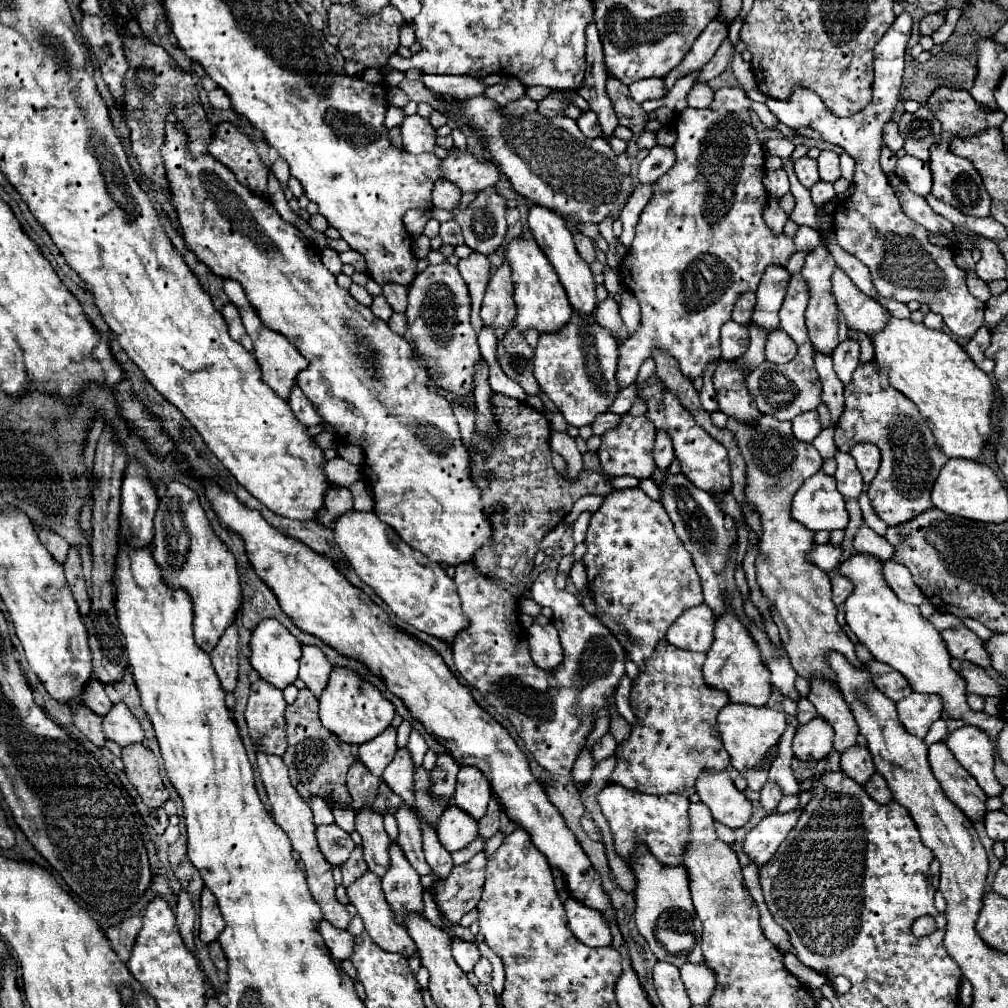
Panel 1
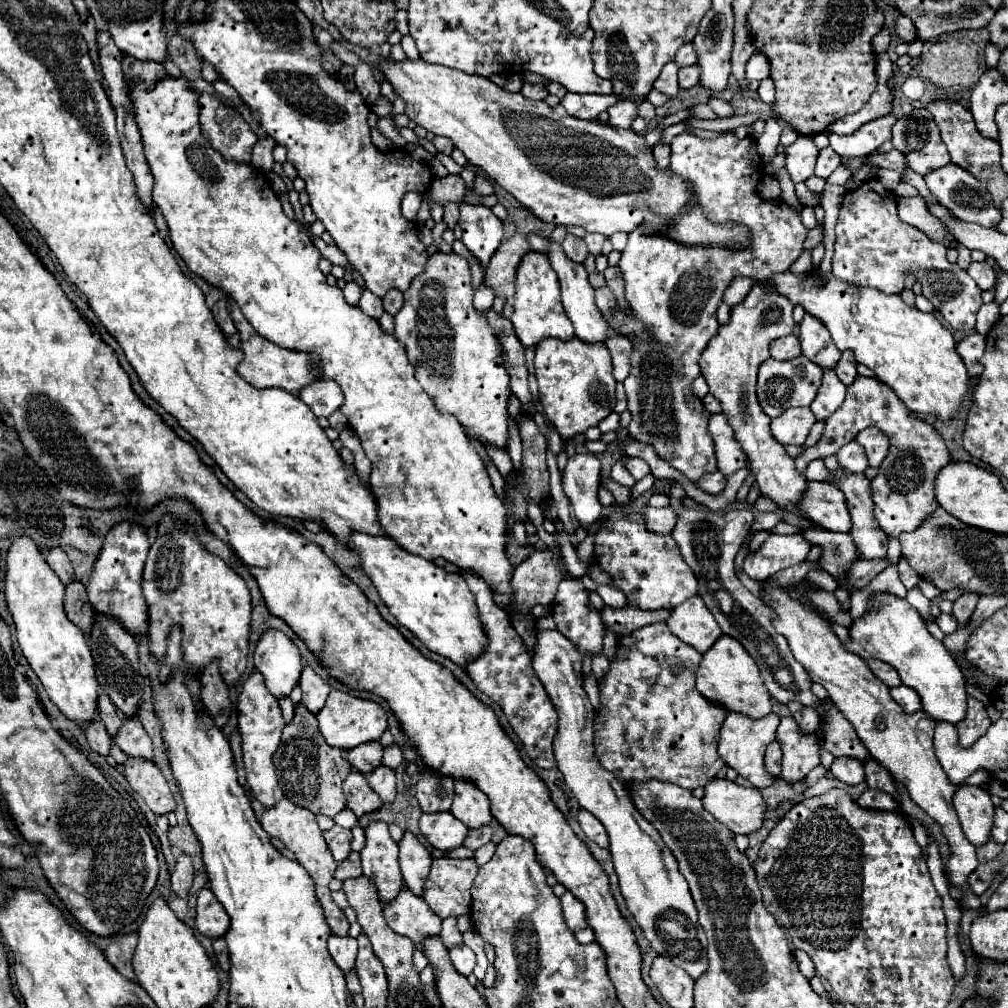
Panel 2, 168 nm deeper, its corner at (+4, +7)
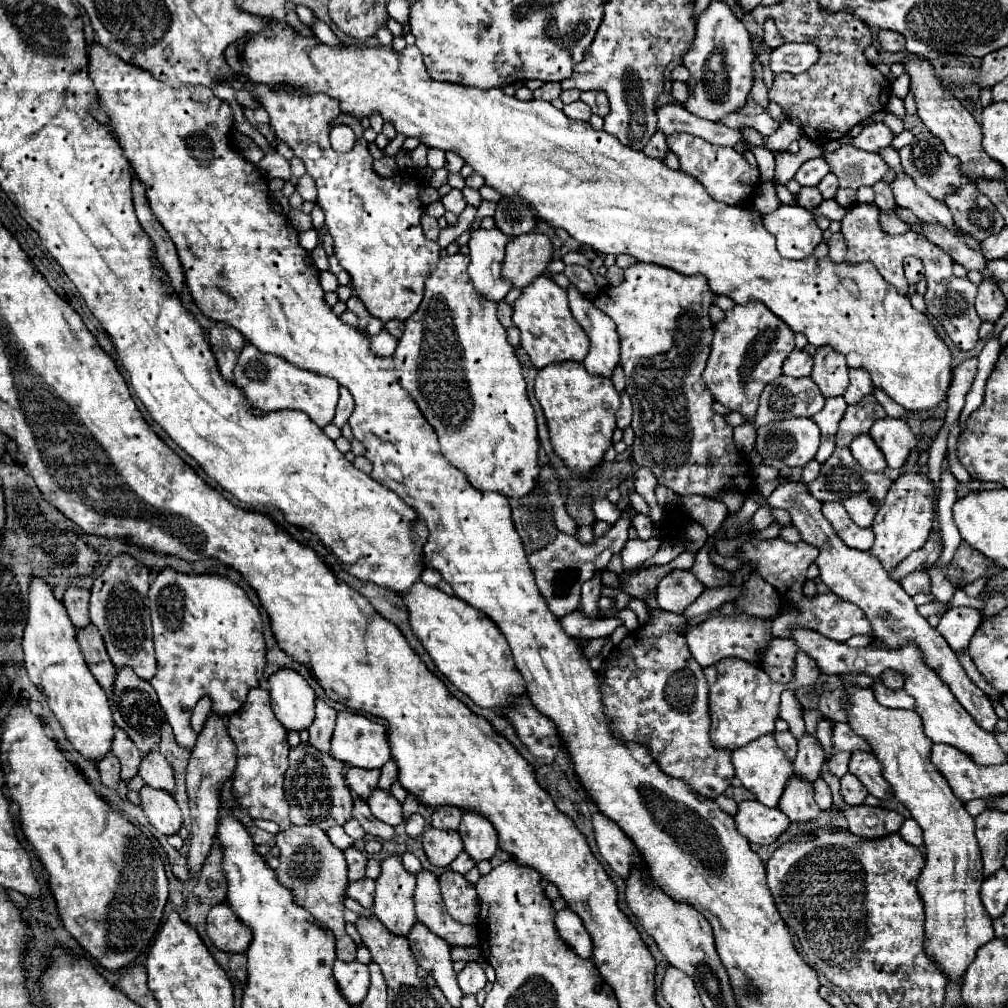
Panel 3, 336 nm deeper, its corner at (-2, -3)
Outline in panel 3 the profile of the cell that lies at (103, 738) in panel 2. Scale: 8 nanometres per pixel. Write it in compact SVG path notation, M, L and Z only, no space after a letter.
M106 753L98 763L98 771L100 771L100 779L106 787L116 789L118 787L118 779L120 779L120 761L114 757L114 753Z

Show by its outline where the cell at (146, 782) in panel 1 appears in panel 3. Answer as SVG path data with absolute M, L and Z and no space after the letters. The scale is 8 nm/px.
M144 785L140 789L140 805L150 821L160 833L174 835L182 825L182 811L176 799L162 789L154 789Z

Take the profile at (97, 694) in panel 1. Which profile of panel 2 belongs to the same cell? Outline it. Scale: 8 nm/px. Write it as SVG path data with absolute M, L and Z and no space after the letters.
M100 695L100 699L98 699L98 719L104 723L110 737L116 737L116 733L122 725L120 717L122 715L116 711L116 707L112 707L112 701L108 699L108 695Z

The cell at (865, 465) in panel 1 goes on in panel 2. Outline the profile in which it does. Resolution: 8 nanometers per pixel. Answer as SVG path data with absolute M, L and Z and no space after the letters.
M868 427L856 435L856 441L866 449L868 463L872 467L880 467L880 463L884 461L884 457L888 455L888 449L890 449L888 435L884 435L878 427Z

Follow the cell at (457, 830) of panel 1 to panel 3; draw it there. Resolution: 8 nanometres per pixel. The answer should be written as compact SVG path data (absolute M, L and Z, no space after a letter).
M434 827L424 831L422 843L430 863L436 867L448 867L454 861L454 857L458 857L464 849L462 839L456 831L442 831Z

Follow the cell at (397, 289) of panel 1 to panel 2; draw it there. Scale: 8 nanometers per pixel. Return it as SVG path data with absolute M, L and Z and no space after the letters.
M388 291L386 297L382 299L382 305L384 305L384 311L390 313L390 315L396 315L400 311L400 307L404 305L404 295L400 291Z

